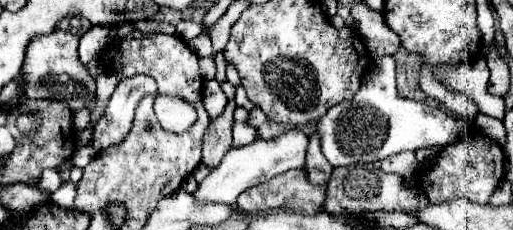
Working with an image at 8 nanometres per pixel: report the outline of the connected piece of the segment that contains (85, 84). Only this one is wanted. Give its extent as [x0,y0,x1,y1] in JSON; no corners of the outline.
[23,31,95,109]

